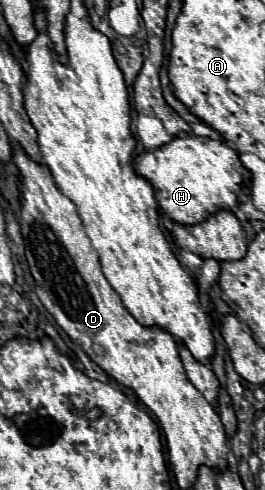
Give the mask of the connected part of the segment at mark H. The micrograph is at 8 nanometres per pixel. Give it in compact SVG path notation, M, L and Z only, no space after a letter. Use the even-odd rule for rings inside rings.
M194 134L172 138L168 144L156 150L148 150L136 156L134 170L152 184L160 208L174 222L186 226L198 224L220 210L232 210L238 204L238 192L244 184L244 172L248 172L248 168L240 162L238 152L226 142L200 138Z

